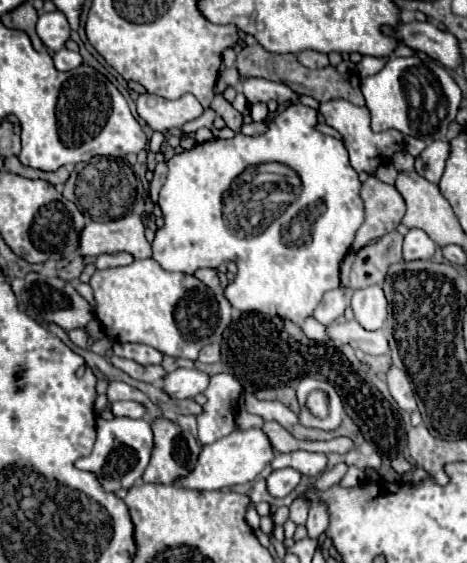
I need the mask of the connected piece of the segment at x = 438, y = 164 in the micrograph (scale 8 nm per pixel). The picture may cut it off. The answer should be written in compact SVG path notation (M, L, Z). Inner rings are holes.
M433 141L417 157L415 171L433 183L439 183L447 159L449 159L449 141Z

